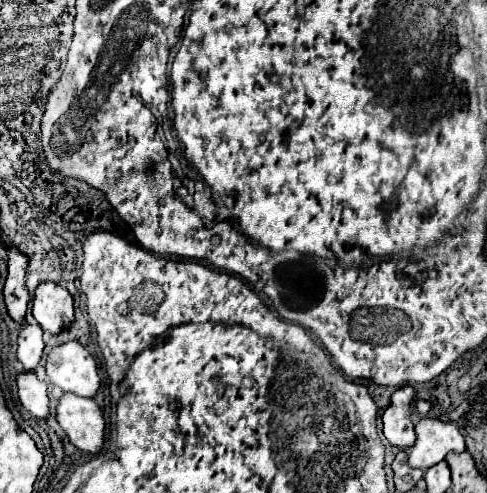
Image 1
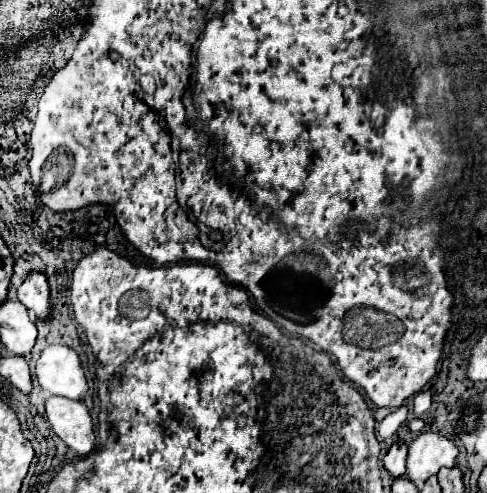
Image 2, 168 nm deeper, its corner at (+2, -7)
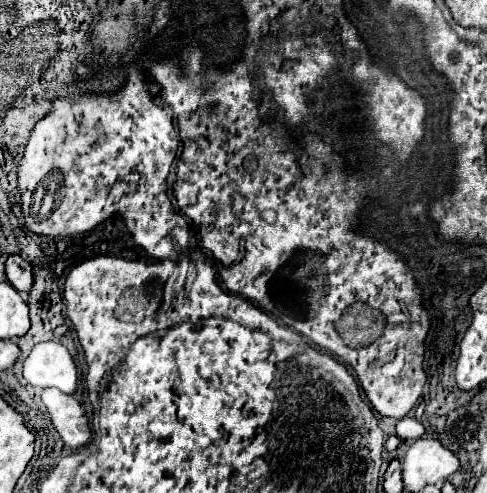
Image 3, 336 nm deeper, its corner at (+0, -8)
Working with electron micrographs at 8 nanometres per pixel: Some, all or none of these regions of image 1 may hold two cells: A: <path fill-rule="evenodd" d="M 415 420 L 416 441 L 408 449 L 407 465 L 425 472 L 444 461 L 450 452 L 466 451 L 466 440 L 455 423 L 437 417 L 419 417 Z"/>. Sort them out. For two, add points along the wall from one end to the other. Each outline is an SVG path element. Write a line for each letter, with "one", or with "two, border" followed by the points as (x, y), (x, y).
A: one

